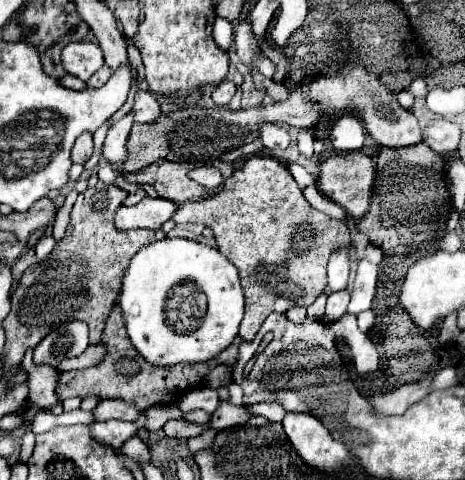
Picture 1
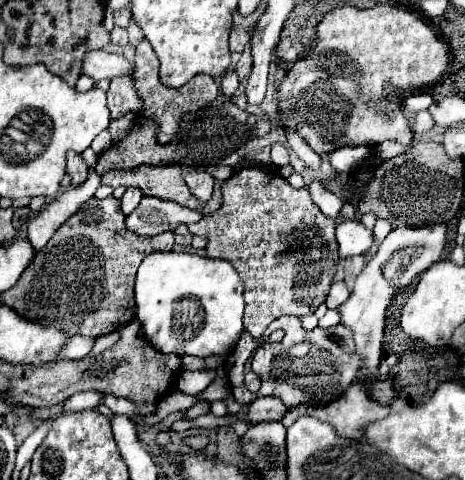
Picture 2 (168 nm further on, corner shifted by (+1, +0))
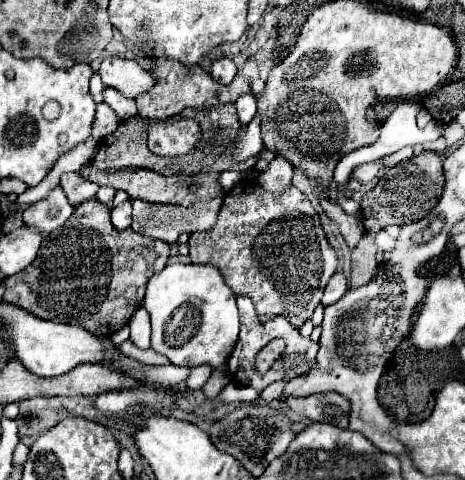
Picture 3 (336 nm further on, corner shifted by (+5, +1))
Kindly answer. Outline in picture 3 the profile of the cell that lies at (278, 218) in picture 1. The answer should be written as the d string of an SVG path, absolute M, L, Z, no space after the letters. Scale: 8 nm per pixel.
M242 181L226 195L218 215L218 223L206 233L190 235L190 259L194 265L210 263L218 267L226 285L236 295L248 295L252 299L258 309L260 321L284 315L294 327L300 327L312 317L314 309L320 305L322 291L338 265L336 253L326 241L324 231L320 227L320 217L312 211L312 207L304 205L306 199L296 187L290 187L280 197L272 197L256 181Z

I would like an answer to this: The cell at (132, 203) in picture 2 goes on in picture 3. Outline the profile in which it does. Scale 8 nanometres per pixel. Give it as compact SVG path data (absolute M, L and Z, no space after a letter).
M132 201L120 203L118 207L112 209L112 223L118 231L130 227L130 217L132 217Z

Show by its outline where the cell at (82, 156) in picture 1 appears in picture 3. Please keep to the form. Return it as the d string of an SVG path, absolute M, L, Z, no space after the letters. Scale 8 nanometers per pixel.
M64 173L60 177L60 187L64 189L70 205L74 205L74 207L82 205L82 201L94 199L98 189L100 189L98 185L86 181L80 173Z

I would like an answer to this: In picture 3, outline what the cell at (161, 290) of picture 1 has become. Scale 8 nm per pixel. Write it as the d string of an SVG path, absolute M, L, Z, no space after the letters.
M192 263L166 265L158 275L154 275L148 281L146 297L142 305L148 309L152 319L152 349L166 355L172 365L198 367L208 363L212 367L220 367L228 361L230 353L234 351L238 339L238 327L240 327L236 295L224 283L222 273L214 265L192 265Z

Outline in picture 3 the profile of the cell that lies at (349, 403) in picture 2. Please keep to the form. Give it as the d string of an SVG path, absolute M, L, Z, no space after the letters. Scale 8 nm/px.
M314 393L310 397L288 397L286 405L316 423L330 423L340 429L348 427L350 401L338 393Z

